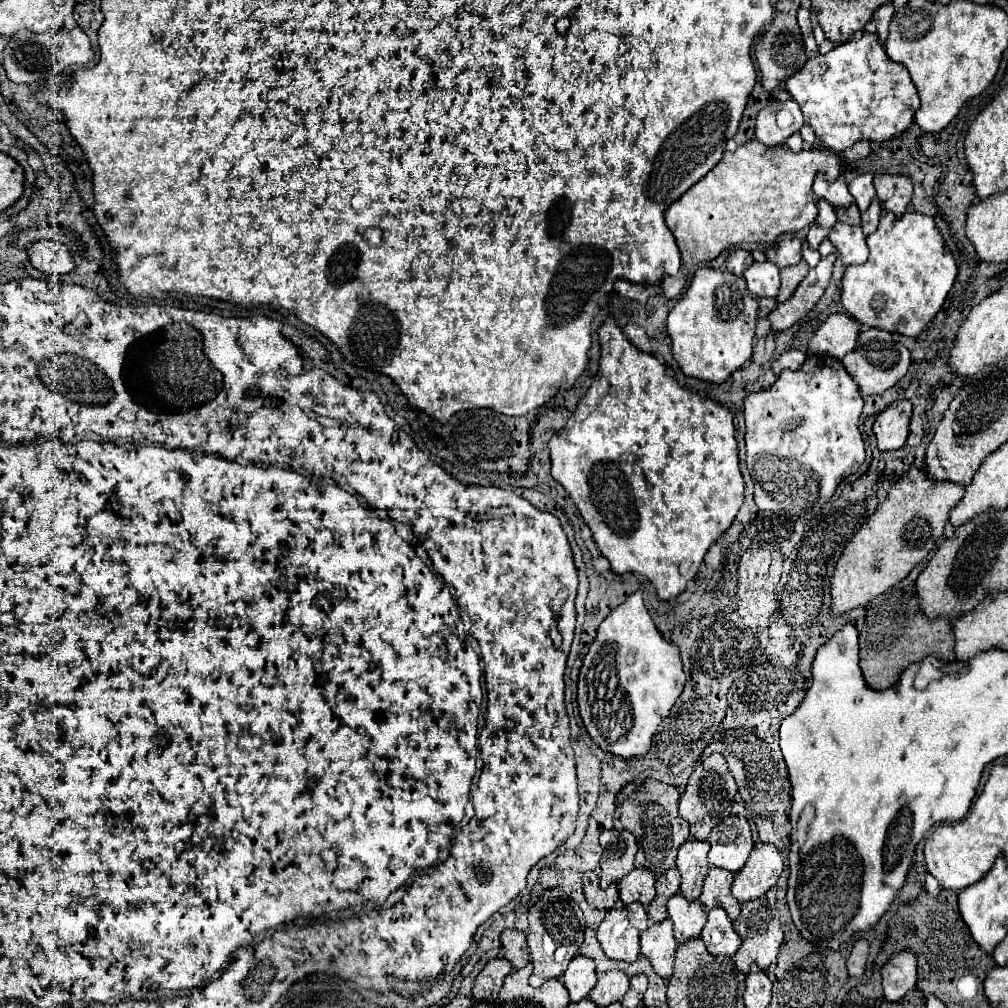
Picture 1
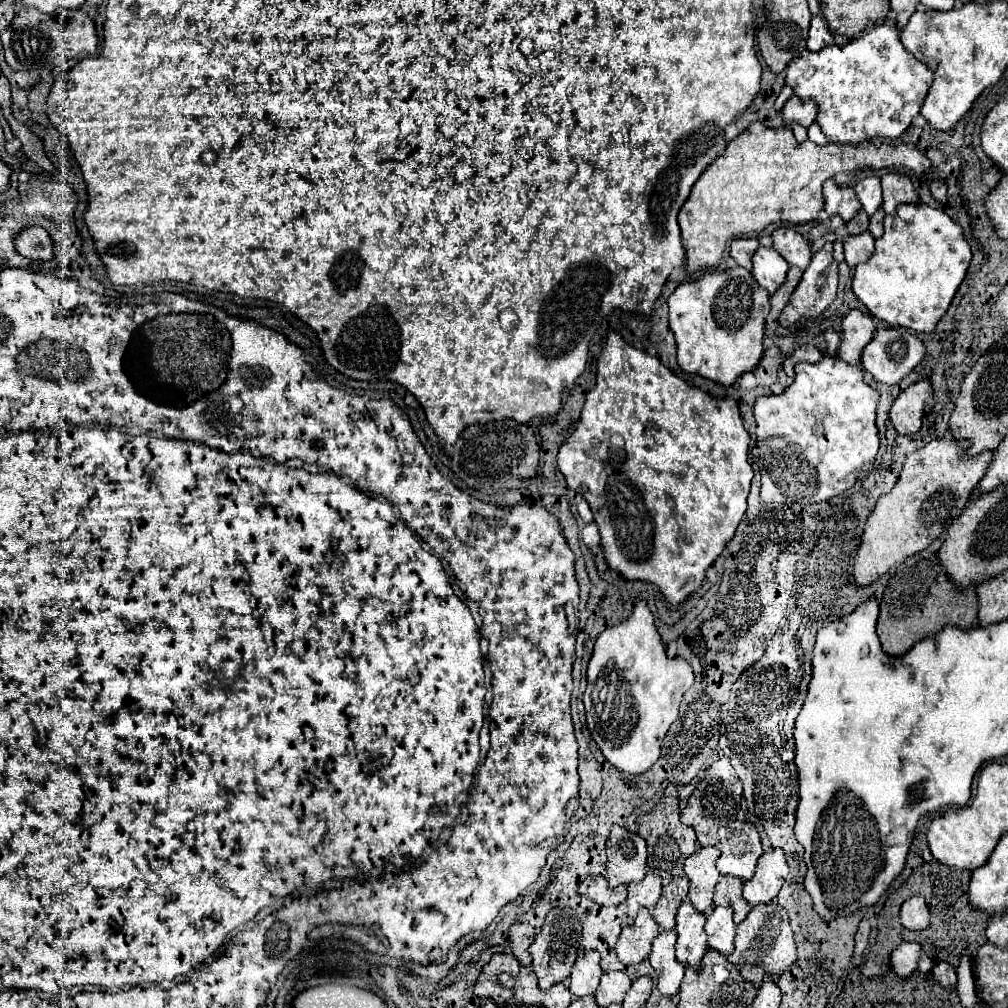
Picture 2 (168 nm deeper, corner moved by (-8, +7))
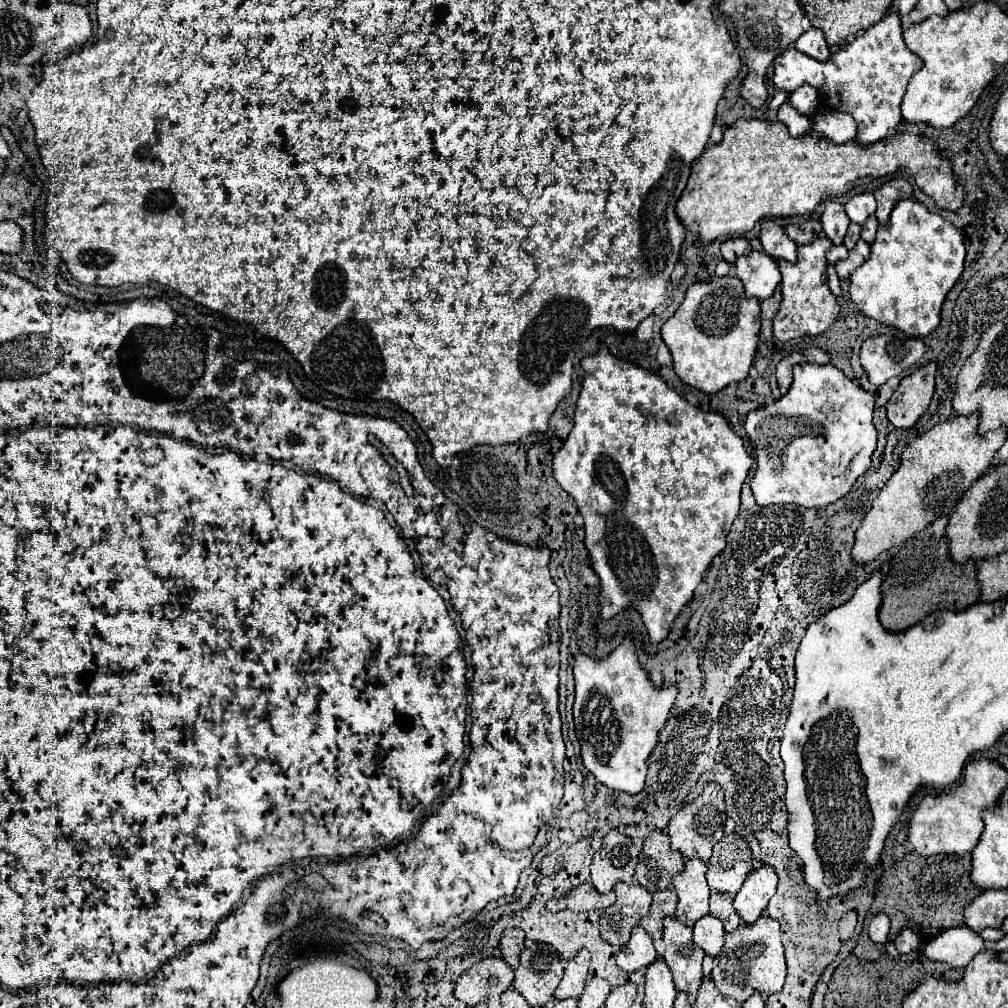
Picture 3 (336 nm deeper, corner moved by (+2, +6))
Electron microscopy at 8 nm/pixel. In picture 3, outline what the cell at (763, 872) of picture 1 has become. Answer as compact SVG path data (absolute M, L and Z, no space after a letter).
M762 865L760 869L750 871L742 889L734 897L734 907L744 923L754 923L768 901L774 897L778 885L778 875L772 865Z

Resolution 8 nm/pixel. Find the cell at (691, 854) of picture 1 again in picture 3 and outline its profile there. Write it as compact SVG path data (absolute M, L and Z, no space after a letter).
M690 859L684 871L674 875L674 891L678 895L676 919L682 923L694 923L708 913L710 889L706 883L708 865L702 859Z

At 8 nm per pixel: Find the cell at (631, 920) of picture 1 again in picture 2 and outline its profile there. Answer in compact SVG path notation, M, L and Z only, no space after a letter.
M644 908L636 916L632 926L624 926L620 932L620 938L616 942L618 960L622 964L638 964L644 962L650 954L650 944L656 938L658 926L652 920L650 912Z

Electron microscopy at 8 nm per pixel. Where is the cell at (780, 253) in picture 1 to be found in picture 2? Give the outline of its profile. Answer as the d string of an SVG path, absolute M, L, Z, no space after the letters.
M776 228L771 237L773 247L786 258L790 266L796 266L802 270L808 266L812 252L810 252L809 241L802 234L794 232L792 228Z

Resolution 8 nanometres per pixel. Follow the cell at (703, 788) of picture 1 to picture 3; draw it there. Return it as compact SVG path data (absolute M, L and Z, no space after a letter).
M708 781L702 793L694 801L684 805L680 811L676 811L676 815L672 815L672 819L668 821L668 835L672 841L672 849L680 851L684 859L700 857L708 861L708 847L714 847L714 843L718 841L718 833L724 833L726 817L728 817L728 809L724 801L724 791L720 789L718 783Z

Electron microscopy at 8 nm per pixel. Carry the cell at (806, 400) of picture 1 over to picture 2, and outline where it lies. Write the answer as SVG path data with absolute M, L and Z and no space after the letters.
M824 356L818 364L800 362L796 366L796 380L780 396L762 396L756 400L756 444L752 448L752 460L758 464L764 496L766 500L780 498L780 490L786 488L812 488L814 502L826 502L832 496L840 496L844 490L852 488L858 476L850 476L856 470L868 470L874 464L874 456L880 448L878 428L876 428L876 406L880 392L864 382L864 372L840 358Z

